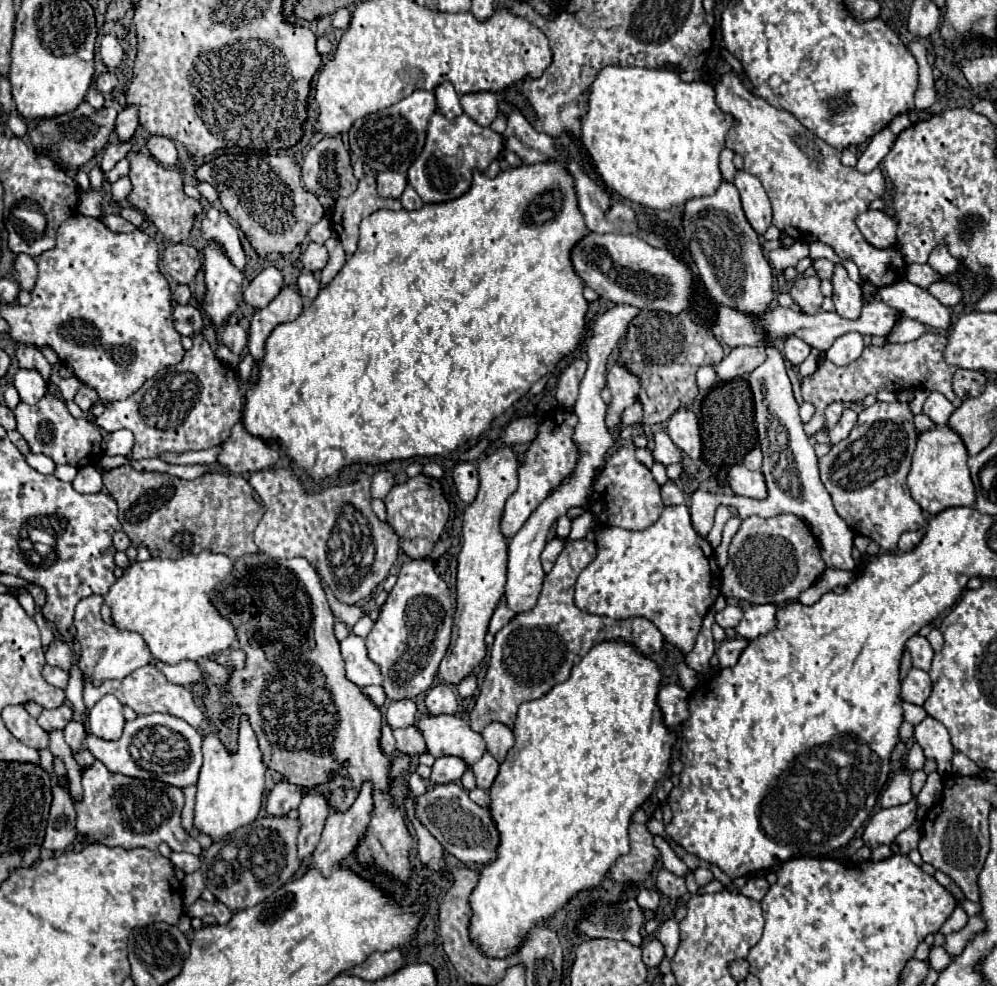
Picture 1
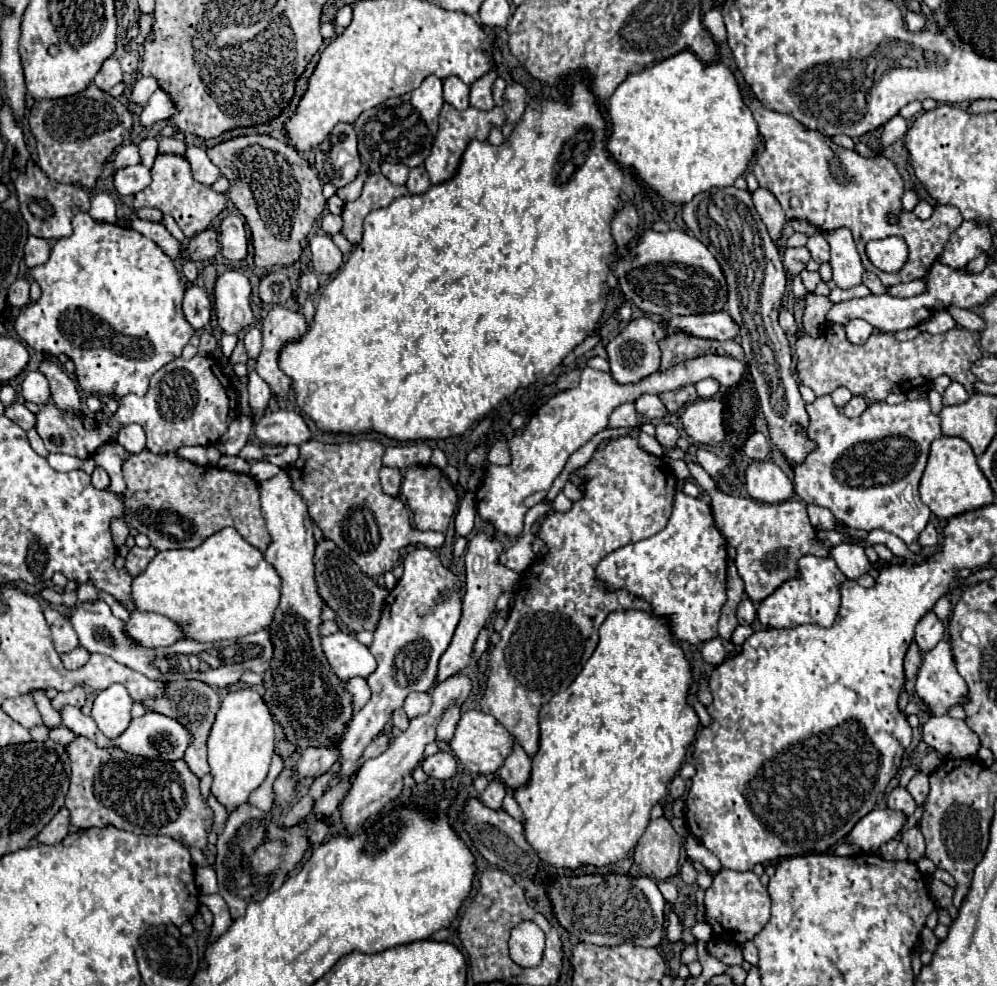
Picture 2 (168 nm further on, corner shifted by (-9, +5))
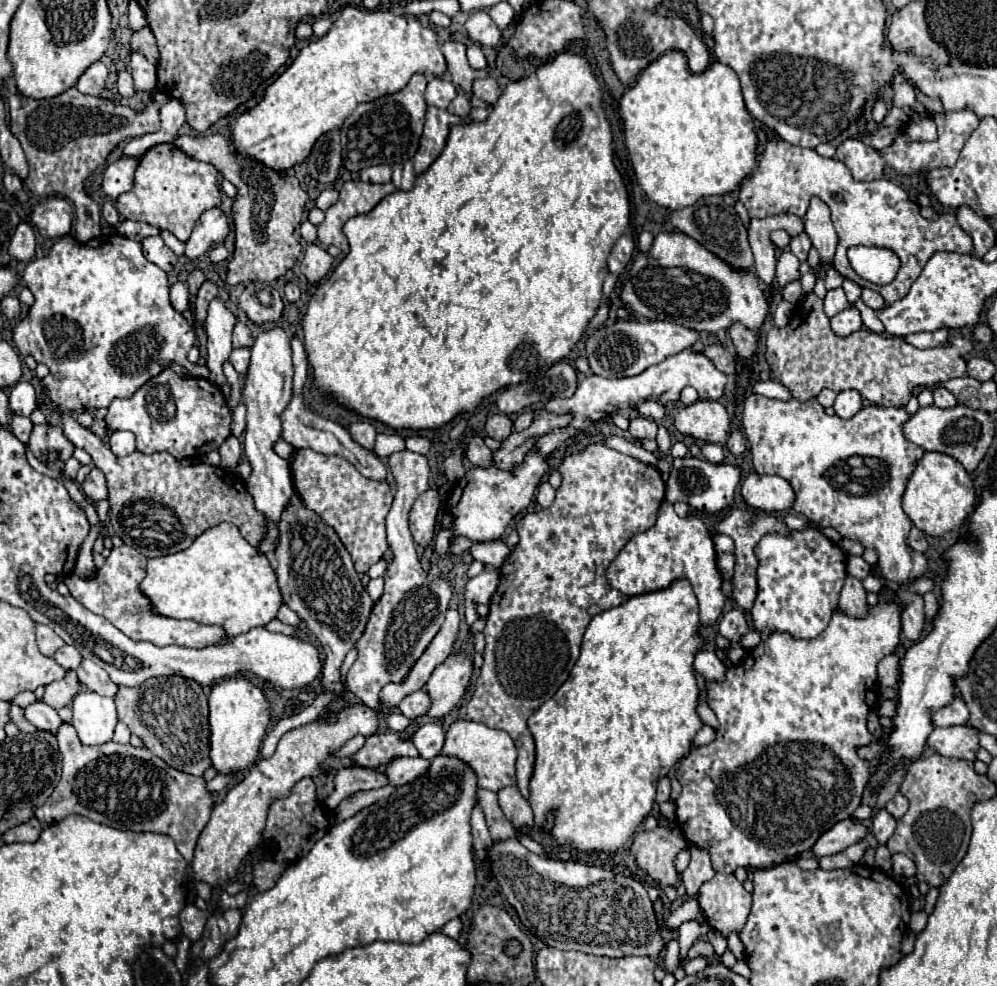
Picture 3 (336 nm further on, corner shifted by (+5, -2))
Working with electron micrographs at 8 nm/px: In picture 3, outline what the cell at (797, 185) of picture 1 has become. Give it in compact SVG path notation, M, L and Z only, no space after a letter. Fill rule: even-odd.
M782 139L768 141L764 145L764 153L758 161L758 167L752 175L742 181L738 199L746 207L752 219L764 219L778 213L794 213L804 217L810 197L822 197L832 211L832 223L838 233L838 271L842 277L852 279L860 287L868 287L878 291L884 297L884 307L890 307L894 301L906 297L910 285L916 281L918 273L924 269L926 261L936 251L956 251L956 253L972 253L972 237L958 225L954 213L942 213L940 219L928 221L920 215L920 207L908 197L908 193L894 185L888 179L878 179L872 183L854 181L850 169L838 159L820 157L814 149L804 149L790 145ZM854 245L874 245L890 249L900 259L900 271L890 287L878 287L866 279L860 279L856 271L850 267L846 251Z

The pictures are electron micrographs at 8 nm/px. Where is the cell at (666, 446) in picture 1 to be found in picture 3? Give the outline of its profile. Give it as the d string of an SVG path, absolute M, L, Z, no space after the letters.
M636 417L636 419L630 419L630 427L628 427L630 435L636 439L636 437L650 437L654 439L656 437L656 423L652 419L646 419L646 417Z

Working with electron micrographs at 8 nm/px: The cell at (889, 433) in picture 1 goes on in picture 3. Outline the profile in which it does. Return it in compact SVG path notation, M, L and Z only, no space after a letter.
M748 395L744 401L742 425L746 439L750 439L756 473L778 475L786 479L796 491L796 501L792 507L796 513L804 513L806 519L816 527L832 527L842 537L856 539L864 547L870 547L878 553L880 573L888 581L896 581L900 585L896 595L898 603L902 605L902 631L910 641L918 641L924 627L924 601L922 595L912 593L908 587L912 581L926 575L928 565L926 557L908 545L912 521L904 513L900 499L904 495L908 477L924 455L924 449L906 441L902 435L902 423L906 417L910 415L904 409L866 405L852 419L840 419L838 415L826 415L824 407L816 399L780 401L762 395Z

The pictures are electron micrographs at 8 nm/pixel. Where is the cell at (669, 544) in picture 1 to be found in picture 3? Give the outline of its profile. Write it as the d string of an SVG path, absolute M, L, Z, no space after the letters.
M662 503L658 511L656 525L644 533L636 533L618 553L618 557L608 567L608 583L620 593L634 597L640 593L656 591L668 587L672 581L686 577L700 603L700 623L714 623L724 607L722 575L716 567L716 549L706 525L698 517L678 517L670 503Z

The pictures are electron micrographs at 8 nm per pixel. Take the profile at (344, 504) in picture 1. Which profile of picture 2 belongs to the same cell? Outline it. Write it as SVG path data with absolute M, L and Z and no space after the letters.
M310 440L300 446L300 458L286 468L294 490L302 496L308 508L310 520L324 532L324 538L348 552L348 556L370 578L392 570L404 546L422 544L434 550L444 544L444 534L418 532L412 528L410 510L404 502L382 492L378 478L382 456L384 446L372 440L348 444L322 444Z

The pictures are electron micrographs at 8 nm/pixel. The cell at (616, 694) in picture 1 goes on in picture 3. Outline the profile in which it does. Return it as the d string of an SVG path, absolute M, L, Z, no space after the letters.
M676 579L672 581L668 587L658 589L658 591L650 591L650 593L642 593L642 595L634 595L630 597L626 603L612 607L608 611L598 613L590 625L586 627L584 639L582 639L582 651L580 657L574 665L574 669L570 671L570 677L564 681L564 685L554 693L552 699L548 699L530 719L528 719L528 727L530 733L536 741L536 767L534 767L534 775L530 779L530 807L534 811L534 823L536 823L536 833L542 831L544 821L546 821L546 813L548 811L556 811L556 819L554 819L554 827L550 831L550 837L554 839L554 843L558 847L562 845L570 845L578 851L616 851L620 847L624 847L630 837L634 835L634 831L638 829L638 825L646 819L646 815L652 811L652 803L654 803L654 795L656 795L656 783L660 777L668 775L668 771L690 753L692 749L692 739L696 735L698 729L702 729L702 721L696 713L698 707L698 683L696 683L696 675L694 675L694 655L706 645L704 637L700 635L702 625L700 625L700 617L698 617L698 601L696 595L692 591L692 585L688 579Z

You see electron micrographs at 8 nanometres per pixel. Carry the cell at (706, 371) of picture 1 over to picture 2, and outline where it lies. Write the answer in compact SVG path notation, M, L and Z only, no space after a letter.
M706 378L706 380L700 380L698 384L696 384L696 390L698 390L698 396L700 398L712 398L716 392L718 392L718 388L720 388L720 384L714 380L714 378Z

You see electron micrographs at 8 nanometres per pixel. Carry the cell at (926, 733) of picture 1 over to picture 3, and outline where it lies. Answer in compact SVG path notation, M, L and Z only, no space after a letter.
M970 725L960 727L936 727L928 737L928 745L944 757L958 757L958 759L976 759L980 749L978 731Z

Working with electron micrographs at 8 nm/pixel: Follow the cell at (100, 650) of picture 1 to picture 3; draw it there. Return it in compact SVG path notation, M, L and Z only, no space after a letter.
M122 545L112 547L110 555L106 557L106 563L88 579L78 577L76 573L70 573L64 577L64 583L70 589L70 595L82 603L86 609L90 609L96 615L102 615L112 621L114 627L118 627L124 635L128 635L134 641L150 641L158 647L166 645L180 645L190 649L202 649L208 645L224 645L230 641L224 627L220 625L204 625L194 619L172 619L164 615L156 615L152 611L152 603L144 593L140 591L140 583L146 577L146 557L138 553L134 547Z

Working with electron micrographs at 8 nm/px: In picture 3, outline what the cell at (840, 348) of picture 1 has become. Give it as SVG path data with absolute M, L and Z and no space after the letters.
M850 305L850 307L846 307L844 311L836 313L836 315L830 319L830 325L832 325L834 333L846 337L846 335L850 335L850 333L854 333L854 331L858 331L858 329L862 327L860 311L858 311L854 305Z

